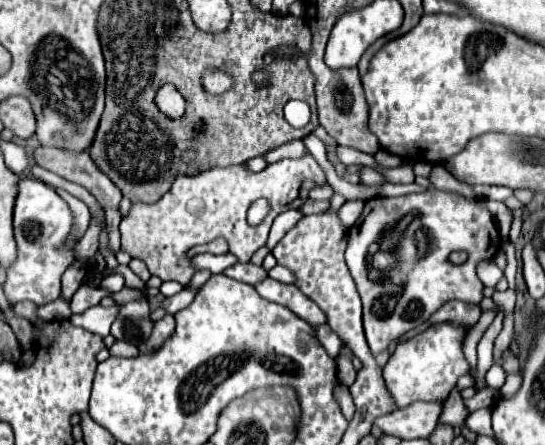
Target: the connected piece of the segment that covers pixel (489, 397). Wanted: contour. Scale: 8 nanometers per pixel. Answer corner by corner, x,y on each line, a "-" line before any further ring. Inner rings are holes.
485,387
485,389
477,391
477,393
475,393
475,397
471,397
471,399
463,399
463,403
465,403
465,407
469,407
469,409
491,407
499,395
500,390
491,389
491,387

